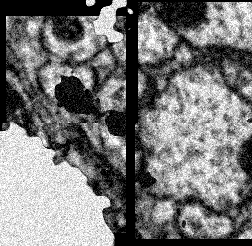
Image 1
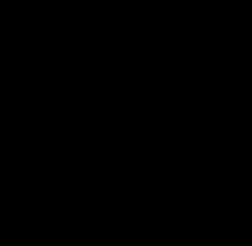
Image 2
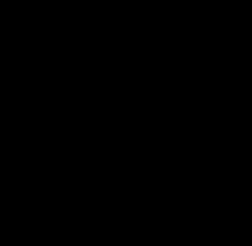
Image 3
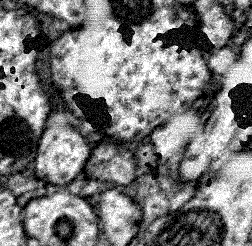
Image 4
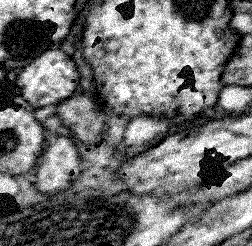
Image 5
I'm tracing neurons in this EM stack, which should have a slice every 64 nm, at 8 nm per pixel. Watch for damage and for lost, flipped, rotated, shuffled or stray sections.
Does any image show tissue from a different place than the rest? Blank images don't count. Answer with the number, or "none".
none

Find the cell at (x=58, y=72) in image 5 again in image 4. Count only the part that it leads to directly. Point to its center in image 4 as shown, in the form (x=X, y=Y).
(x=64, y=150)

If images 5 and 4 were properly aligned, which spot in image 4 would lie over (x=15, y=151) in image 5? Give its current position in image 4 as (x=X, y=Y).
(x=77, y=232)

